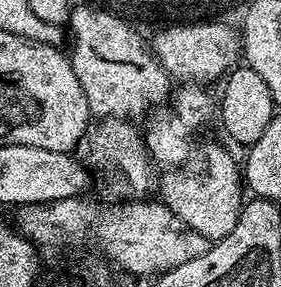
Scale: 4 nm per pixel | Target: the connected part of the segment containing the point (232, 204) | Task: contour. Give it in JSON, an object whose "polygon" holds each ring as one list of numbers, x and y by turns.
{"polygon":[[210,145,206,149,206,166,202,173,189,173,186,169,178,169,175,173,166,173,162,177,162,194,160,200,173,213,180,215,192,231,200,231,212,243,218,241,232,227,236,227,236,219,244,204,244,173,234,162,234,157,222,145]]}

